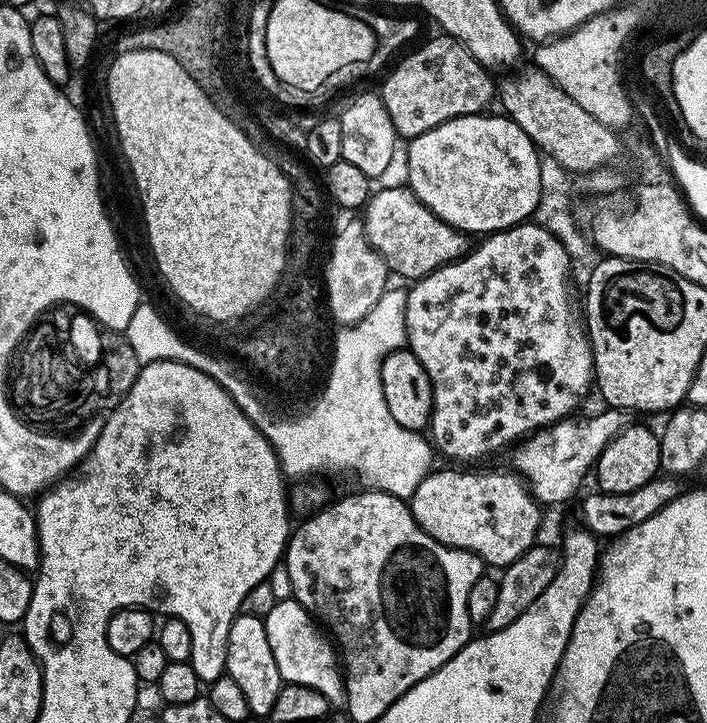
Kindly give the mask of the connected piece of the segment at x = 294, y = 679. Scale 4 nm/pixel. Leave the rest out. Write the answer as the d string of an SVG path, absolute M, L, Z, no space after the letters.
M291 598L277 600L267 616L263 617L263 621L266 638L270 638L270 650L274 650L274 662L278 666L281 681L284 684L306 686L324 697L329 705L343 705L344 673L337 649L333 641L314 623L313 616L295 598Z

